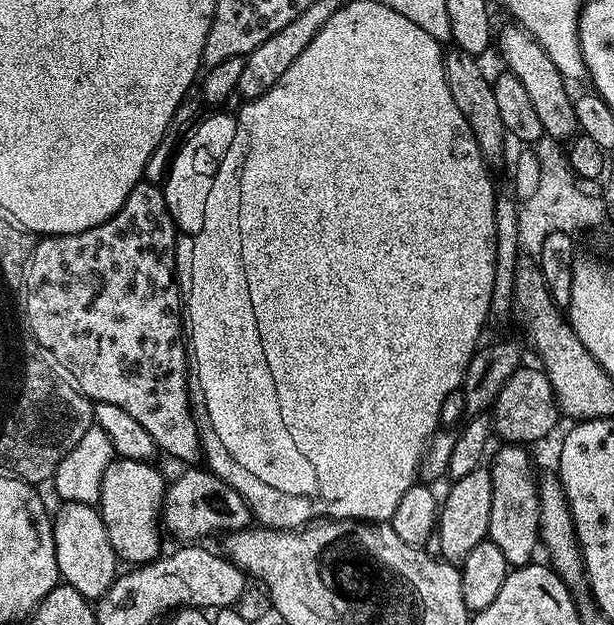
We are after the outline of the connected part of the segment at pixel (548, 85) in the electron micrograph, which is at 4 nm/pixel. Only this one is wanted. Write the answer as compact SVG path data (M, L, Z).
M508 23L501 33L499 30L498 48L505 61L507 72L513 73L518 79L518 83L522 83L523 89L527 91L530 103L534 106L538 120L541 121L544 128L544 135L553 136L561 143L577 136L578 126L572 106L574 97L573 94L568 94L569 82L564 80L558 67L554 67L550 55L546 55L546 51L542 51L542 47L536 40L515 23Z

